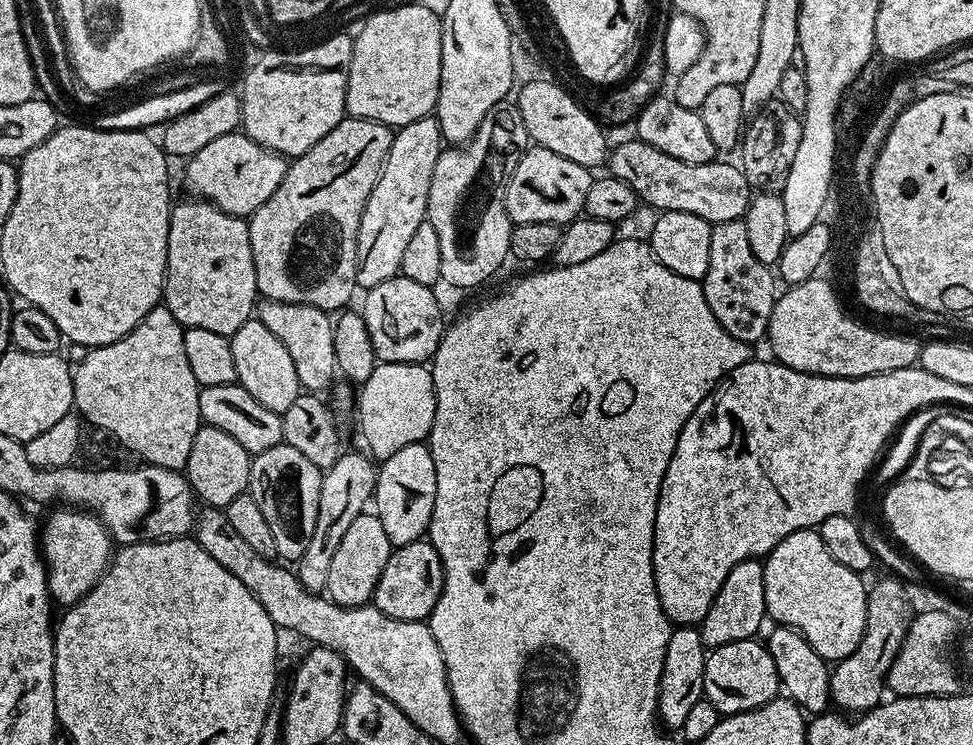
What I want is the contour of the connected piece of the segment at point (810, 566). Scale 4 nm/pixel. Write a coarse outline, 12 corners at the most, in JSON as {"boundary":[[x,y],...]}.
{"boundary":[[819,531],[763,561],[766,613],[829,662],[866,630],[861,573]]}

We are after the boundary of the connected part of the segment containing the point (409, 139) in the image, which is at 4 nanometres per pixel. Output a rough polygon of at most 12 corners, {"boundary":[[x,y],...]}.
{"boundary":[[435,115],[404,125],[362,210],[356,282],[394,278],[428,214]]}

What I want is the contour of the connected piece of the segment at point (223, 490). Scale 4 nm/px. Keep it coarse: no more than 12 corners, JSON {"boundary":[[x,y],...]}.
{"boundary":[[201,426],[183,471],[201,505],[248,492],[252,456]]}

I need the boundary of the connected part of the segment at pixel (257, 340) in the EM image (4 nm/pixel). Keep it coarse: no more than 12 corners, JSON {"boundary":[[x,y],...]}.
{"boundary":[[247,320],[231,336],[234,370],[266,410],[302,395],[286,346]]}

